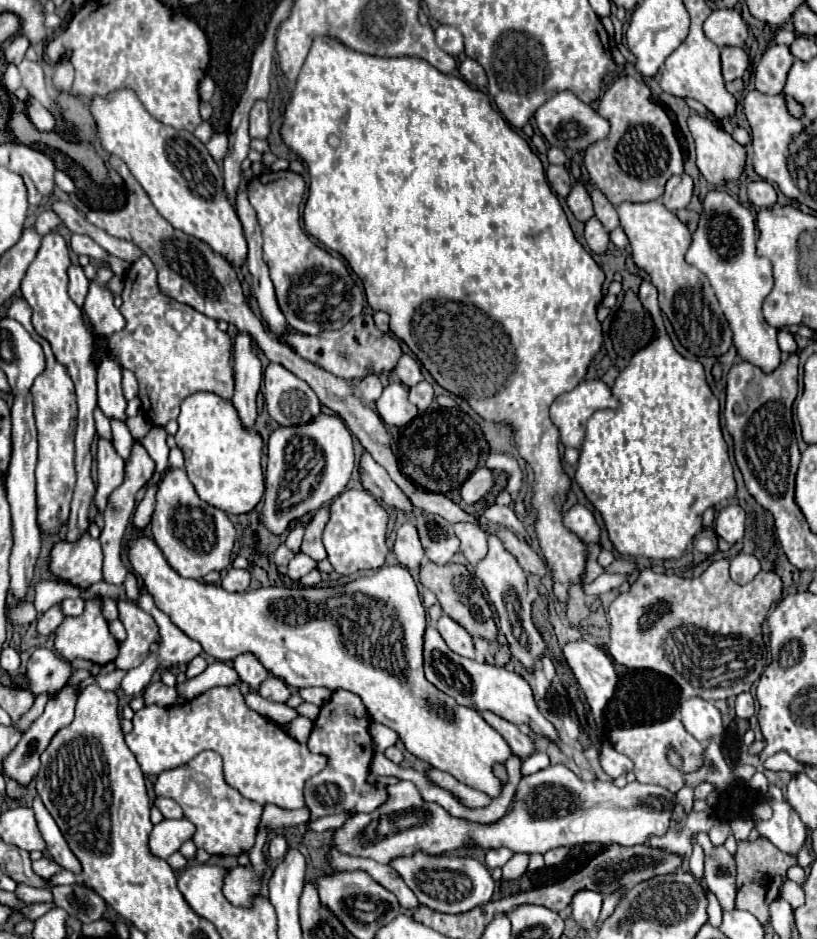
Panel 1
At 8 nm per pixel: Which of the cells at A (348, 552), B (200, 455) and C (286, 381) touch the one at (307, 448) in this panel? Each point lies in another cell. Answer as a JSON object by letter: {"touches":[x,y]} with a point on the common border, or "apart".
{"A":{"touches":[338,495]},"B":{"touches":[265,486]},"C":{"touches":[303,424]}}

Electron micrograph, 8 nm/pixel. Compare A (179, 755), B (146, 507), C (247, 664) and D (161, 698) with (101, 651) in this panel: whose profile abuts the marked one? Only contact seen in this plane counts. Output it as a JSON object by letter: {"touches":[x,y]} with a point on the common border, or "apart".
{"A":"apart","B":"apart","C":"apart","D":"apart"}

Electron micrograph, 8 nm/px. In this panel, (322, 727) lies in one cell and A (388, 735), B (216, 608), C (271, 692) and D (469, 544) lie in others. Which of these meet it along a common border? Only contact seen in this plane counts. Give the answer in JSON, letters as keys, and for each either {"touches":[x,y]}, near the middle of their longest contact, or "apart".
{"A":{"touches":[370,737]},"B":{"touches":[358,697]},"C":"apart","D":"apart"}

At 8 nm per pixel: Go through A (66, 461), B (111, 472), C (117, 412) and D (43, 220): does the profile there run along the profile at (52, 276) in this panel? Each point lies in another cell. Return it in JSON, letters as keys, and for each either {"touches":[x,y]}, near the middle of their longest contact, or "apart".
{"A":{"touches":[75,395]},"B":{"touches":[94,473]},"C":{"touches":[96,385]},"D":{"touches":[51,230]}}

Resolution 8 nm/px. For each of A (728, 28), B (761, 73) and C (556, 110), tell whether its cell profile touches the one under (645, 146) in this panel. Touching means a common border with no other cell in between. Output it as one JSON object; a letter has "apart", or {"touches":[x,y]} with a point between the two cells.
{"A":"apart","B":"apart","C":{"touches":[608,125]}}

